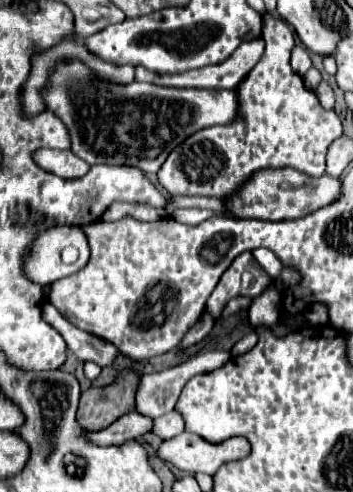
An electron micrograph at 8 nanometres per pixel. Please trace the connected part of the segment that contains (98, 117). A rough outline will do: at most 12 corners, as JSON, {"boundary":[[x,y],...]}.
{"boundary":[[57,63],[43,101],[89,165],[157,173],[231,123],[233,89],[115,85]]}

